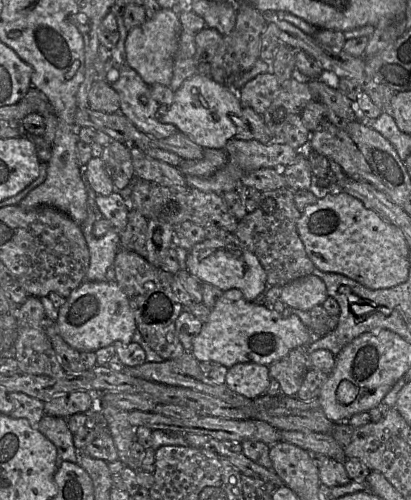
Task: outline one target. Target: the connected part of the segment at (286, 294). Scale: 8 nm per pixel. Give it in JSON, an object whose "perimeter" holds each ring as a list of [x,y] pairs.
{"perimeter":[[[315,275],[294,280],[281,289],[280,300],[301,311],[310,311],[328,298],[325,283]]]}

